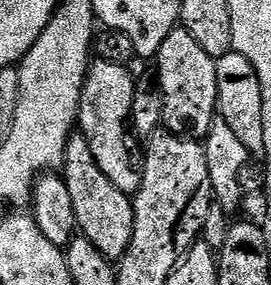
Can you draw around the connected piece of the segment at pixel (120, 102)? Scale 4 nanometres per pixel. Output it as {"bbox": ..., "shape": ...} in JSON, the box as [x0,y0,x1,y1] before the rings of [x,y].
{"bbox":[78,61,141,195],"shape":[[[112,61],[91,62],[88,76],[84,79],[84,88],[80,91],[80,112],[78,114],[78,129],[83,133],[86,143],[90,143],[90,155],[94,155],[94,163],[102,167],[102,175],[118,187],[118,191],[129,195],[135,195],[140,189],[141,170],[138,168],[138,161],[132,158],[132,149],[128,146],[130,138],[130,121],[132,116],[132,104],[136,94],[137,82],[132,81],[132,77],[120,65],[115,65]]]}

